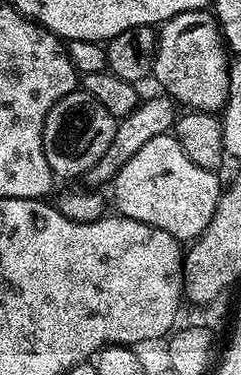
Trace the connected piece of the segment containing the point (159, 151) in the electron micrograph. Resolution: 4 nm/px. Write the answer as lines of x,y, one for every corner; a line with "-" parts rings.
164,133
155,139
151,139
151,143
146,143
137,154
131,159
127,159
127,163
123,163
123,167
117,172
117,176
111,182
111,190
113,189
113,197
111,193
111,201
117,204
116,212
122,217
130,217
139,223
147,223
151,227
159,227
159,231
167,231
167,235
171,235
176,241
182,243
192,243
197,240
197,237
207,227
207,223
211,223
211,219
215,215
215,207
219,203
223,192
223,181
217,178
218,174
212,169
204,169
199,167
199,163
191,163
191,159
187,159
187,155
183,155
183,147
179,147
177,138

